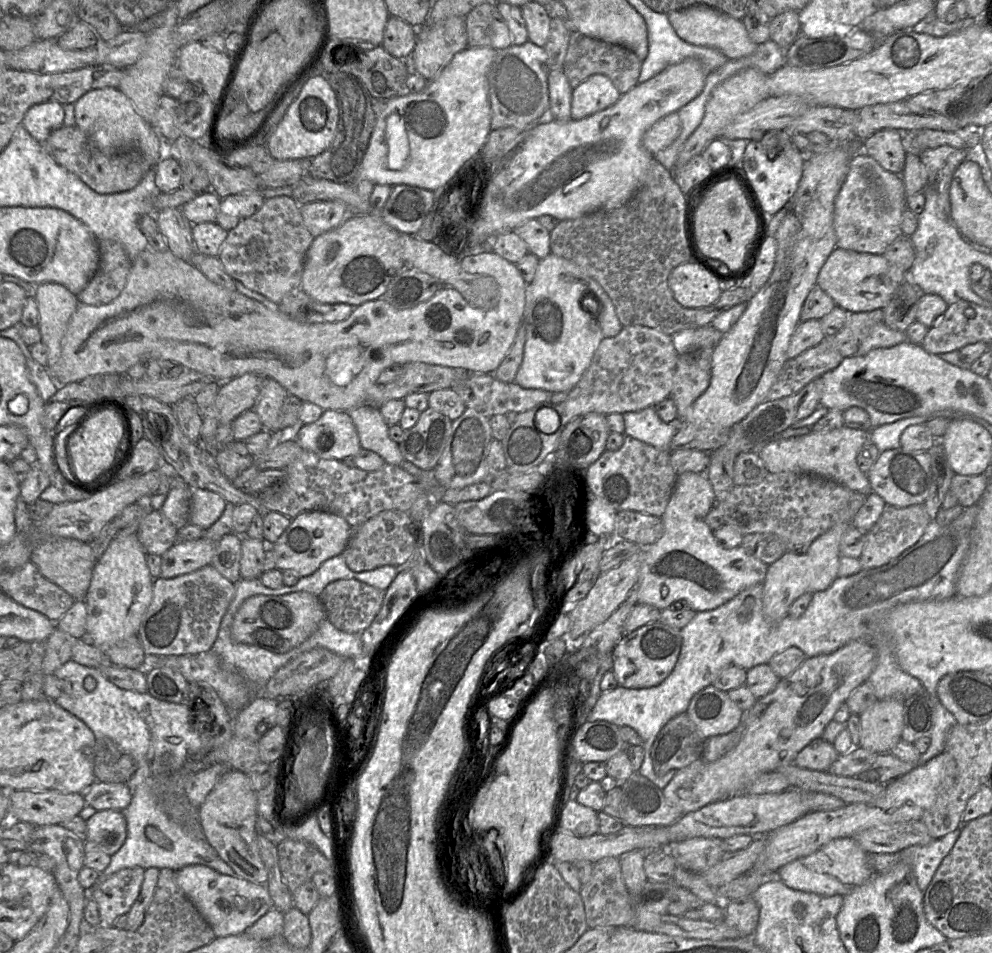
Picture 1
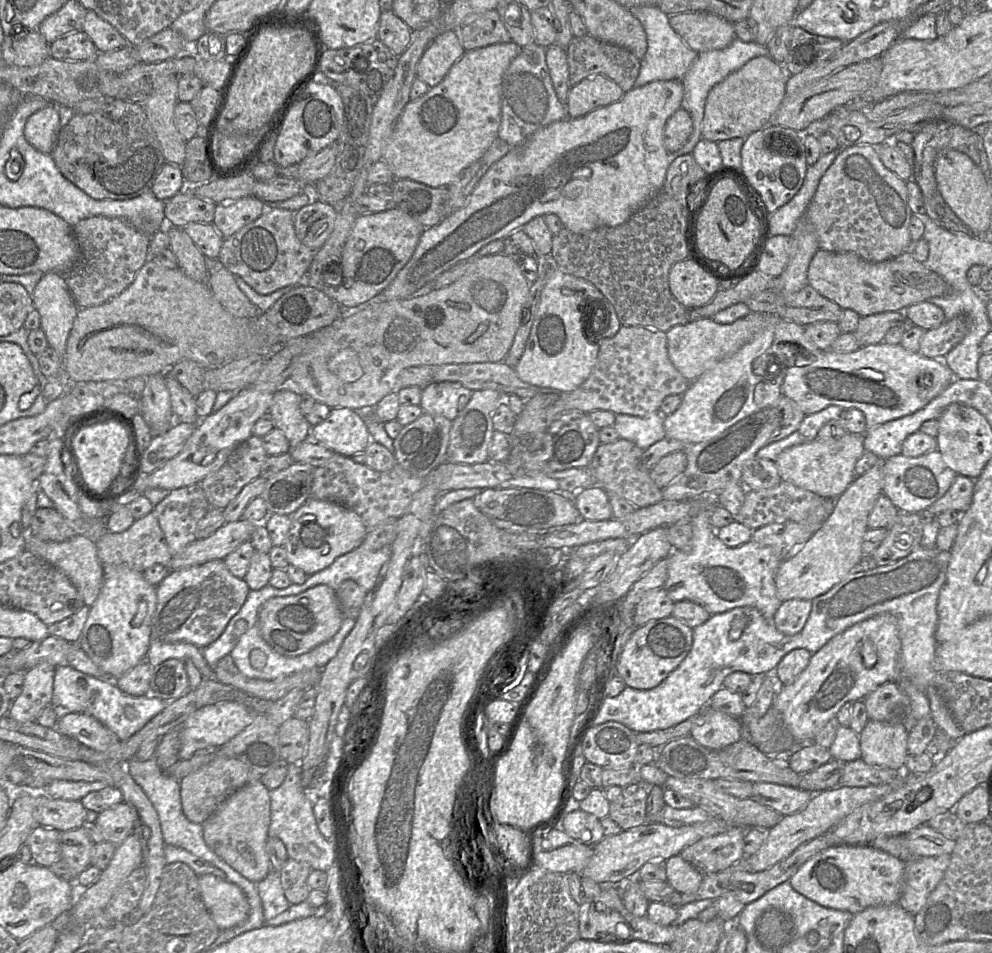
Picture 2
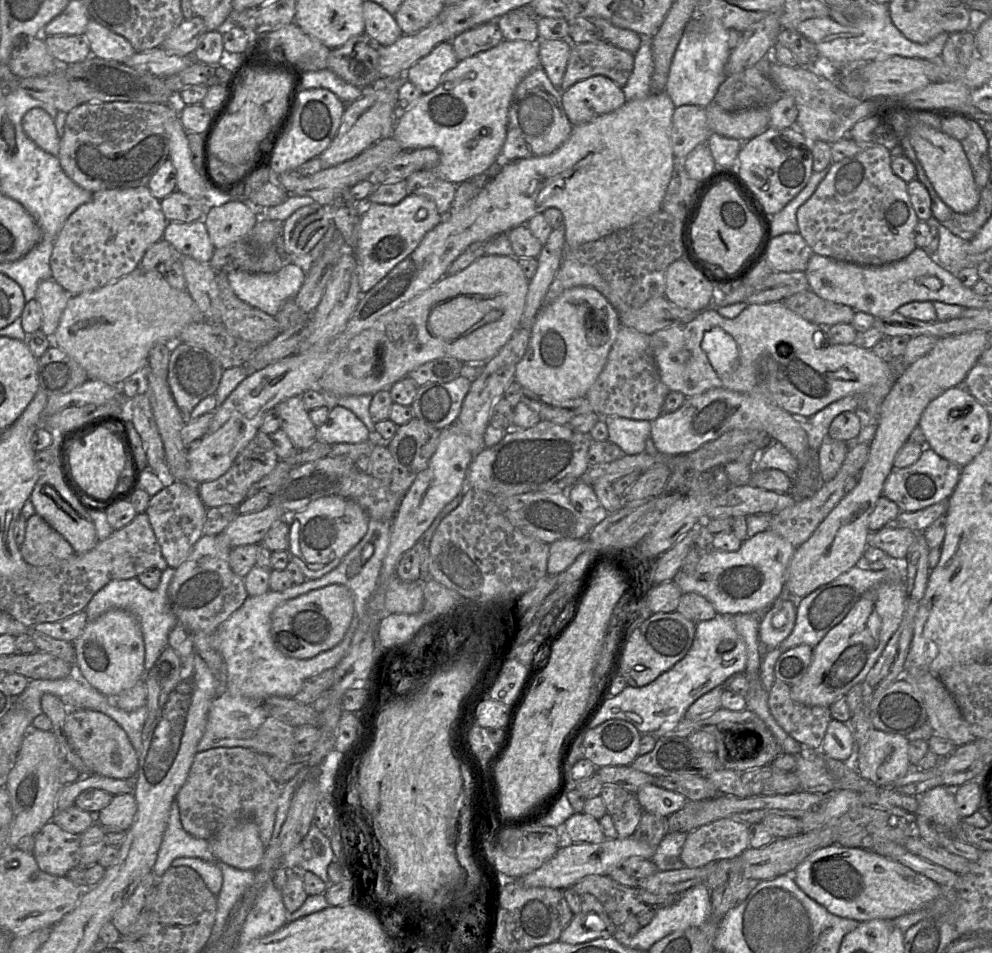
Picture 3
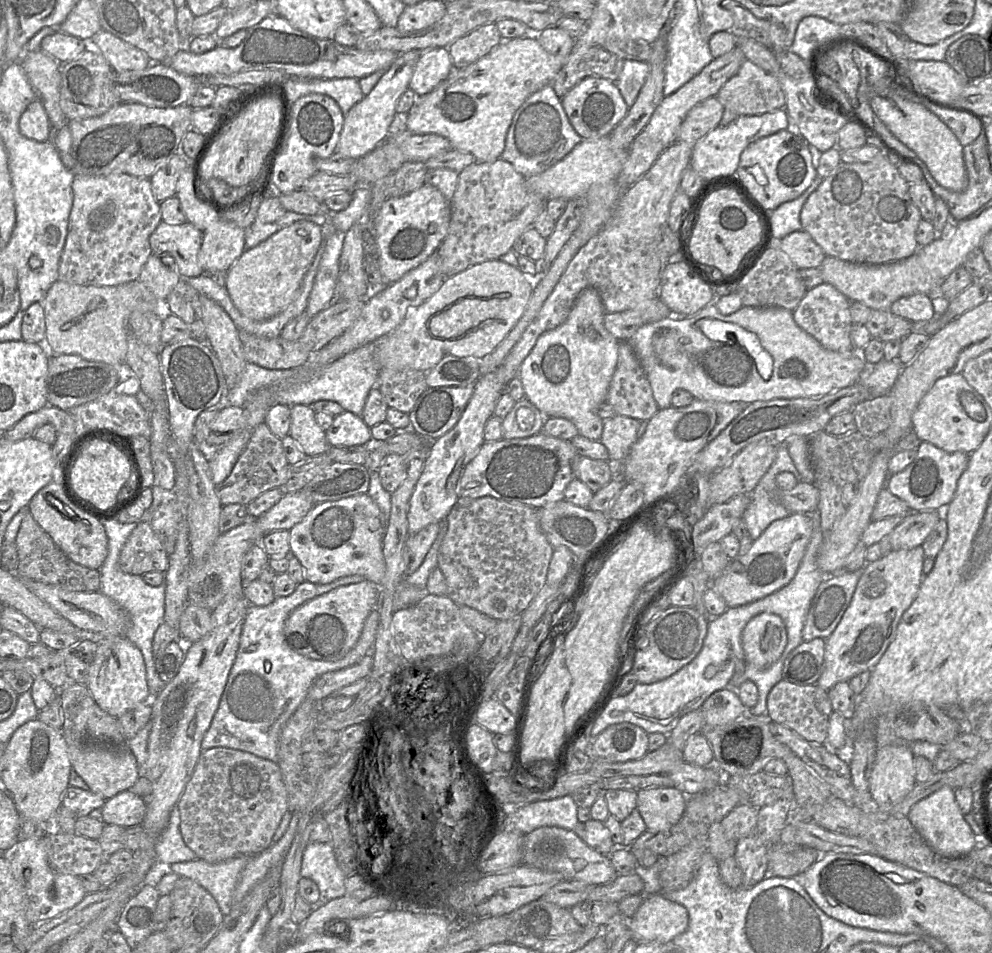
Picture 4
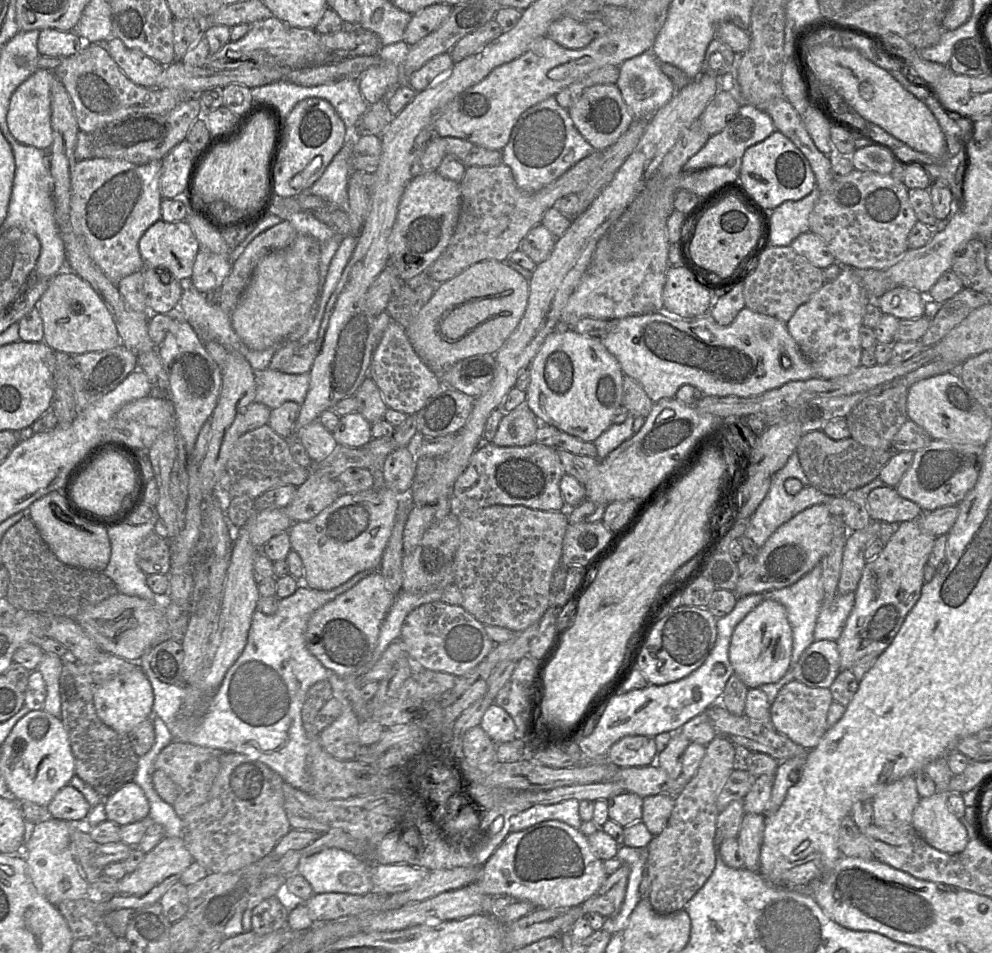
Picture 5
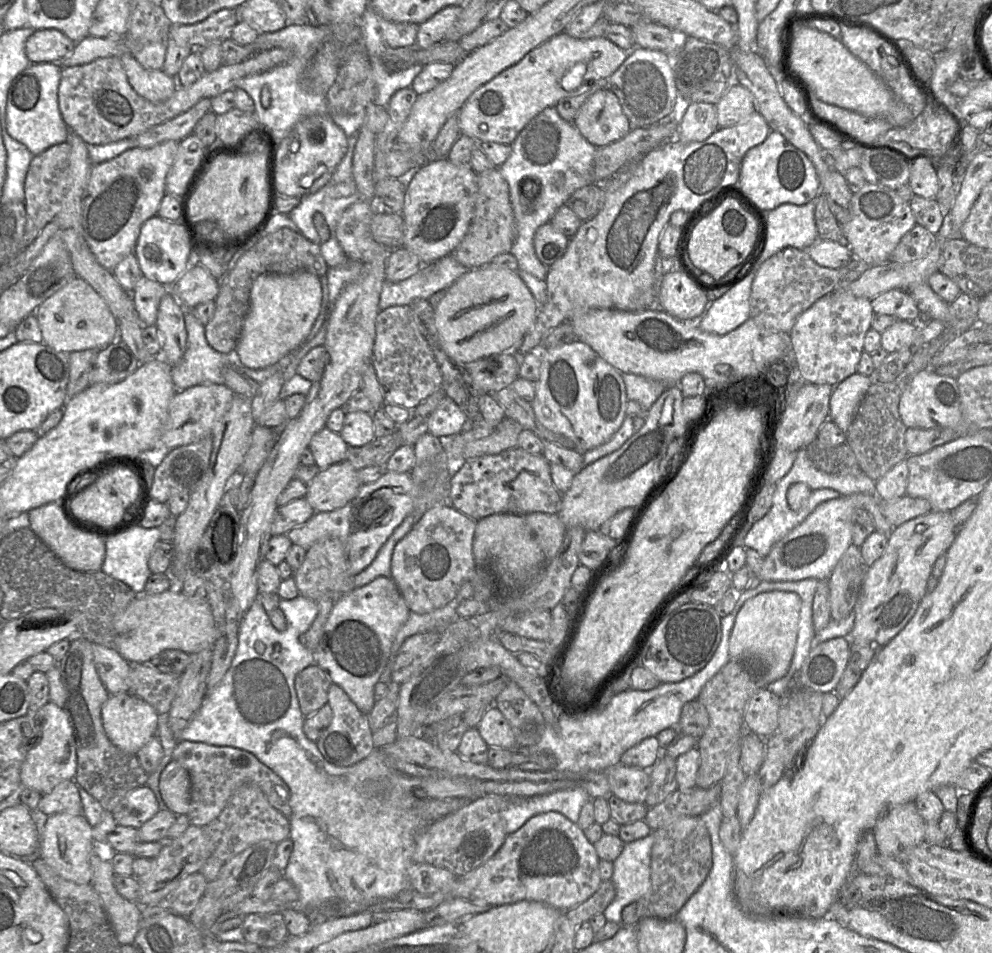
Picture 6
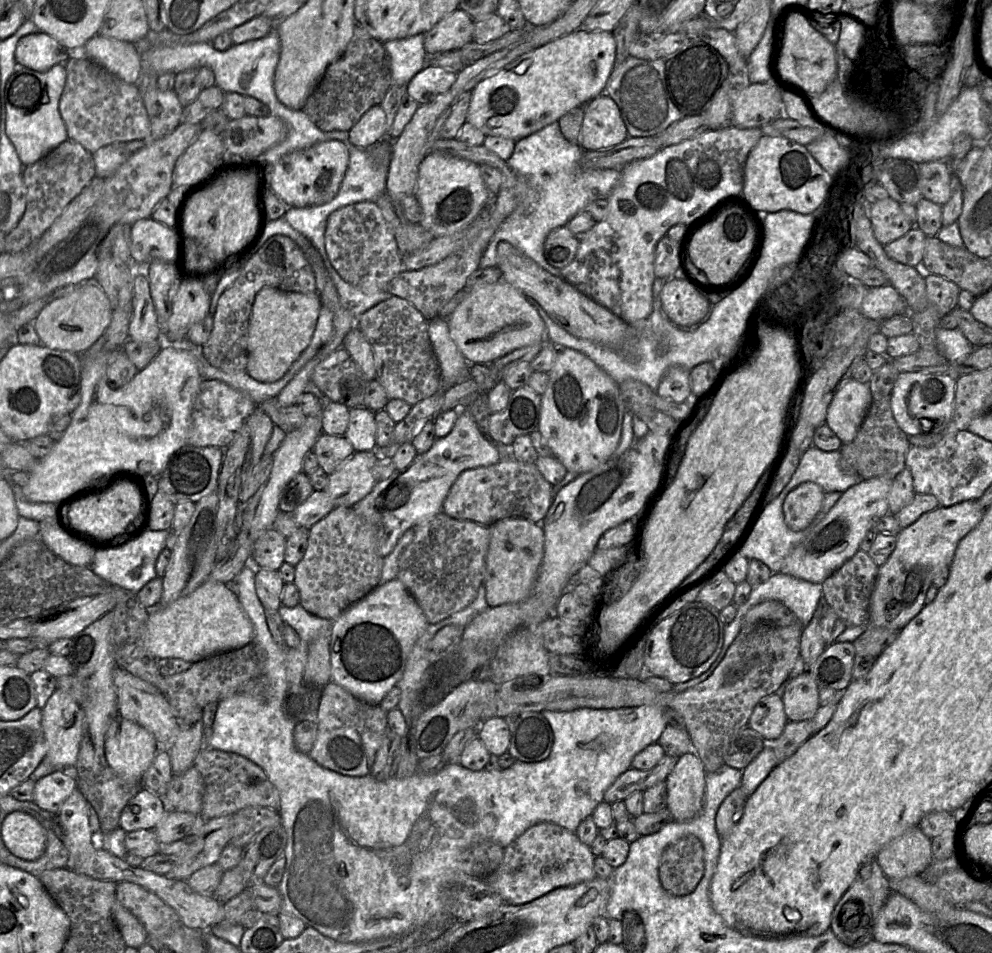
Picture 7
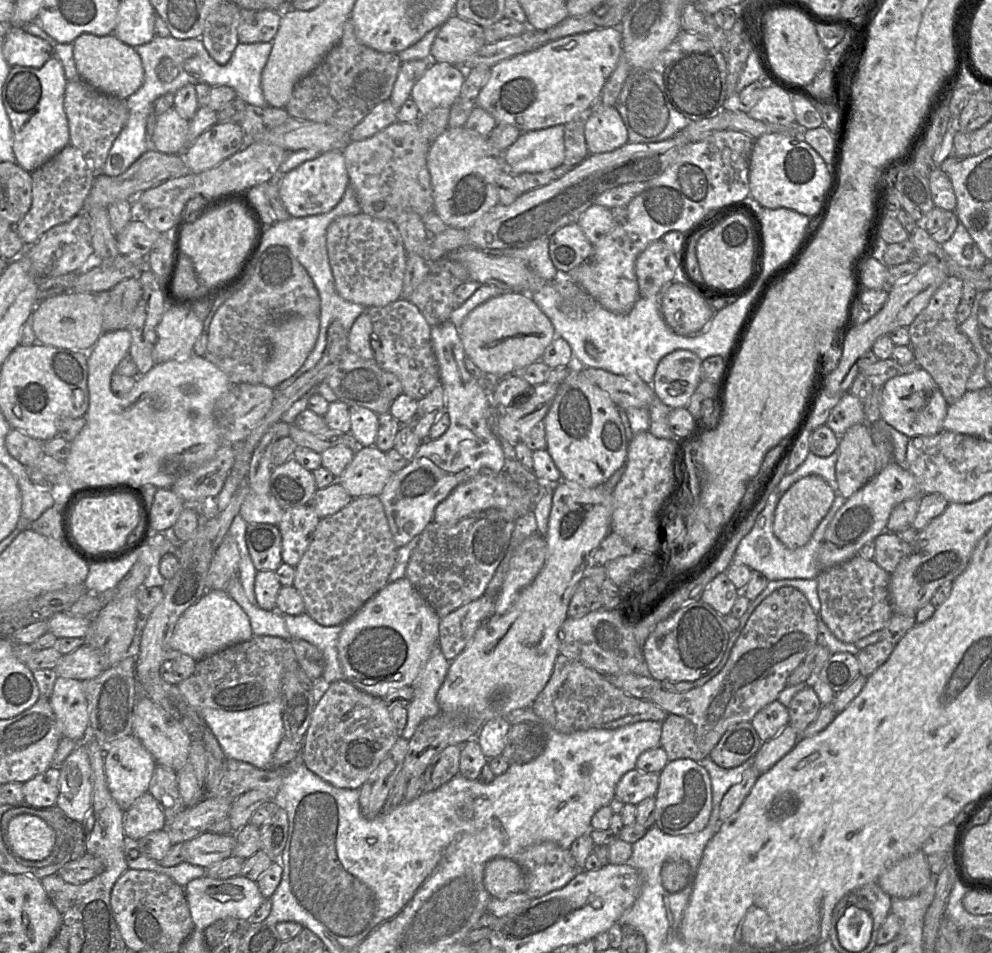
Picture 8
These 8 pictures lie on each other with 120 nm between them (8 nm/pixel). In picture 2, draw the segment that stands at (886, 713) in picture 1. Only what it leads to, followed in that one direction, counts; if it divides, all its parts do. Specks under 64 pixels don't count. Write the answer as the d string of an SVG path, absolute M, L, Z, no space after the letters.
M868 719L858 736L860 758L865 763L894 770L904 769L908 732L903 725Z

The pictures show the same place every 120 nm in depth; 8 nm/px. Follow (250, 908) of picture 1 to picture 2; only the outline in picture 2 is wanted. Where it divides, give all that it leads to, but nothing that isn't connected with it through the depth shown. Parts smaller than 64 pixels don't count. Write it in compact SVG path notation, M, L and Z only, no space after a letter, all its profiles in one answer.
M212 874L200 875L198 884L203 902L220 930L246 921L250 906L238 885Z

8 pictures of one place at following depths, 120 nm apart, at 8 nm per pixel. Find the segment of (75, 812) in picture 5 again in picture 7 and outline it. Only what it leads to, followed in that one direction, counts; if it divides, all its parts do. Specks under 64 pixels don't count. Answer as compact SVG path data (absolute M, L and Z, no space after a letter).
M57 769L35 782L33 802L41 809L57 815L76 788L76 779L70 770Z

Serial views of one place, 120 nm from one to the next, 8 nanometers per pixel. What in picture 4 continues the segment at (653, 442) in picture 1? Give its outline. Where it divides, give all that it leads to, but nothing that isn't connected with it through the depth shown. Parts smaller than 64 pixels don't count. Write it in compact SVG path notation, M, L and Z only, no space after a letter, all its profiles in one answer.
M616 415L604 420L600 442L609 453L609 462L621 463L638 440L637 432L641 421L635 418Z

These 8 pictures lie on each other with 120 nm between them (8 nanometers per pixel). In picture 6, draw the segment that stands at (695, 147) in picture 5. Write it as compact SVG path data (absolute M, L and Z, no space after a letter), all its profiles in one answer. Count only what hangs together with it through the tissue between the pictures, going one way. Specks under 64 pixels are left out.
M691 102L681 111L677 139L681 142L703 141L718 129L716 105Z

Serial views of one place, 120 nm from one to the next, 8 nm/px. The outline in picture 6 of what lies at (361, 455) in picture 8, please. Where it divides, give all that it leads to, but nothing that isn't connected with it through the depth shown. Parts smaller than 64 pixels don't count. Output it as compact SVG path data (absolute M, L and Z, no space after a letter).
M348 461L321 470L307 485L305 499L315 513L331 512L343 508L353 500L361 483L358 470Z

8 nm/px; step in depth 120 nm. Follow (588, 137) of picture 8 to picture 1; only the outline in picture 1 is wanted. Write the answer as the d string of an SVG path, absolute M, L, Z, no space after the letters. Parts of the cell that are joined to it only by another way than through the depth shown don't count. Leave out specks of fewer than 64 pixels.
M594 74L572 89L571 118L583 119L615 104L621 93L605 75Z

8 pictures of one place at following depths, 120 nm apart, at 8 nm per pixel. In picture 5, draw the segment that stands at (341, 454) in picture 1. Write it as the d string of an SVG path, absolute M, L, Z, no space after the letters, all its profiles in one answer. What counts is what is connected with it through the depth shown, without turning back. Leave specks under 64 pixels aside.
M359 412L342 416L332 435L339 446L362 448L372 439L372 424Z

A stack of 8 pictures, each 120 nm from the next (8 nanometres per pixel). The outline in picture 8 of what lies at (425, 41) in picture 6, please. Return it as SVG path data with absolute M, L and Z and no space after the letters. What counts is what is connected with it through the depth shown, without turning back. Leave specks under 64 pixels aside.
M453 13L441 25L430 52L432 61L462 66L486 44L484 29Z

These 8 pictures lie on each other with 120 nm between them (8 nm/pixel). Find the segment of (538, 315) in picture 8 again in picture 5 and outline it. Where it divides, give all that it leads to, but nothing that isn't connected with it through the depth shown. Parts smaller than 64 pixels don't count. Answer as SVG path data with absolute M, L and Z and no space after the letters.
M480 261L438 284L406 334L417 355L439 375L460 360L477 355L495 355L520 323L528 305L528 297L529 282L518 272L502 261Z

